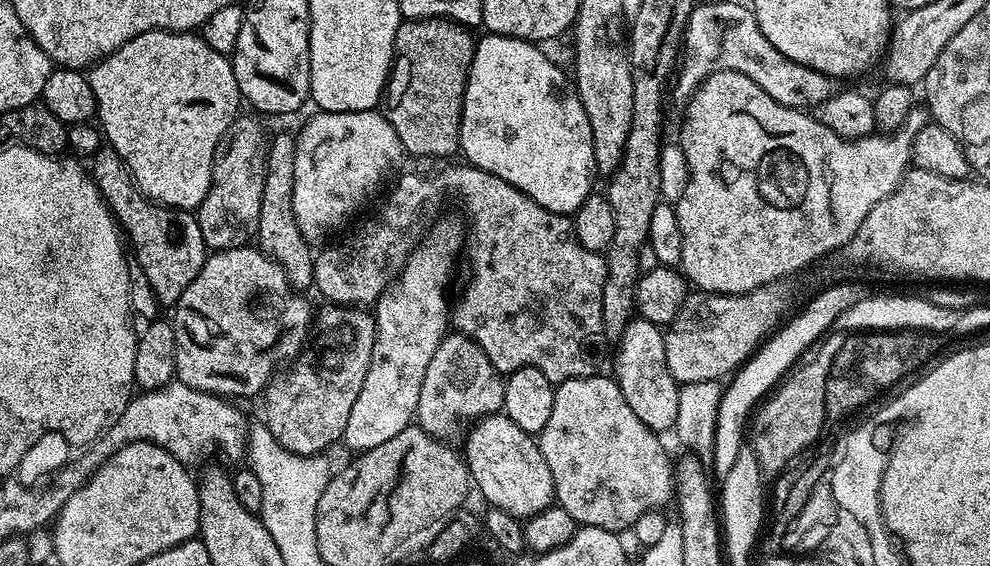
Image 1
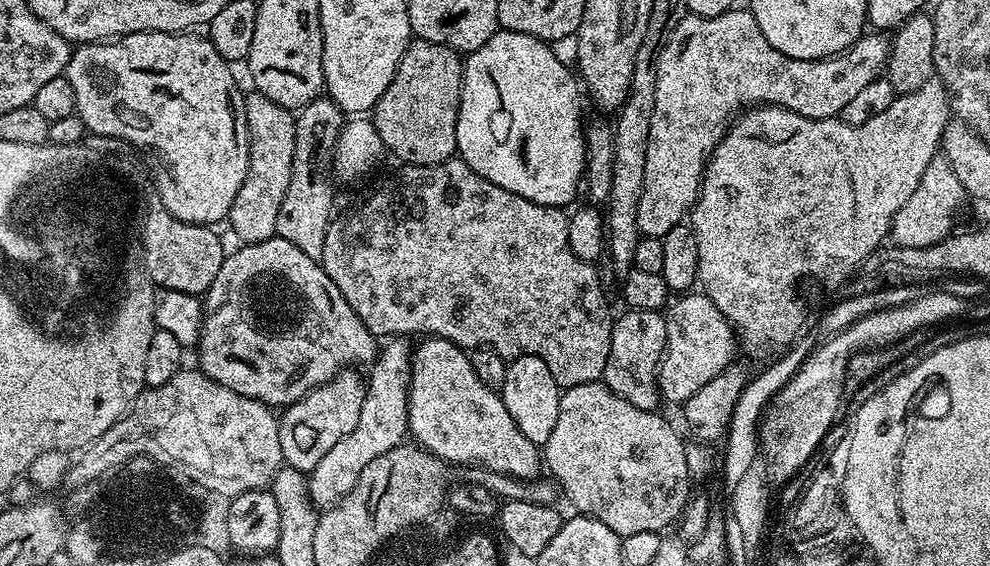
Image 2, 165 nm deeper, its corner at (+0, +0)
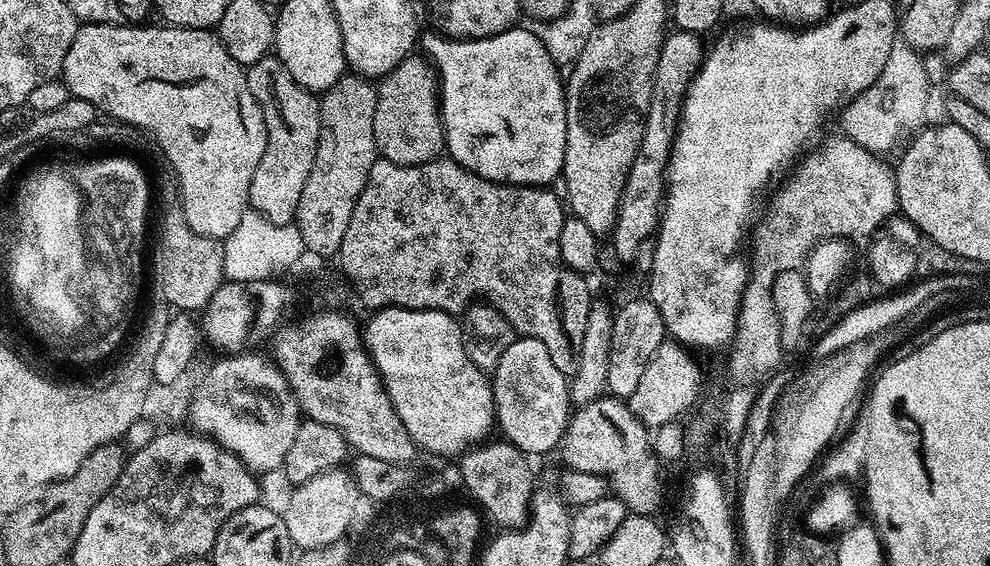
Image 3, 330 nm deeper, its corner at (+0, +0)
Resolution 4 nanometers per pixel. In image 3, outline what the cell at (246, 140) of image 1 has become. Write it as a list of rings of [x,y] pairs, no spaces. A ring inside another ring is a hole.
[[[275,54],[247,65],[246,71],[250,94],[254,94],[266,122],[266,150],[262,162],[258,162],[258,170],[254,170],[254,178],[250,178],[248,202],[251,211],[261,212],[270,222],[291,224],[296,219],[298,198],[302,198],[302,186],[310,178],[318,150],[320,101],[290,78],[286,66]]]

